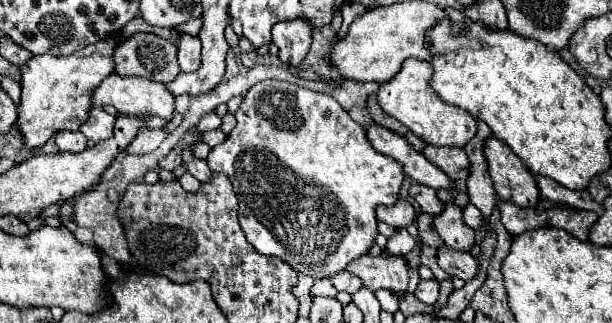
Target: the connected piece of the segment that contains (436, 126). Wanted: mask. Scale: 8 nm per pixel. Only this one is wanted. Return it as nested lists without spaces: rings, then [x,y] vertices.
[[[414,57],[406,59],[400,73],[394,79],[380,85],[378,103],[390,117],[398,119],[402,125],[406,125],[414,135],[418,135],[428,145],[464,147],[476,135],[478,125],[466,109],[442,101],[436,95],[436,91],[432,91],[430,87],[432,75],[434,75],[432,63]]]

